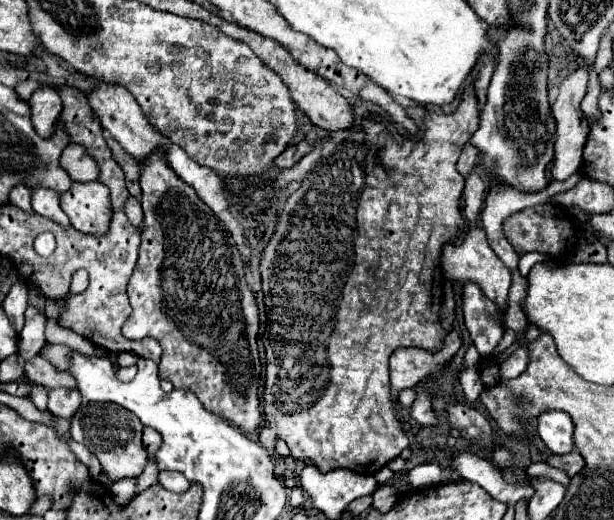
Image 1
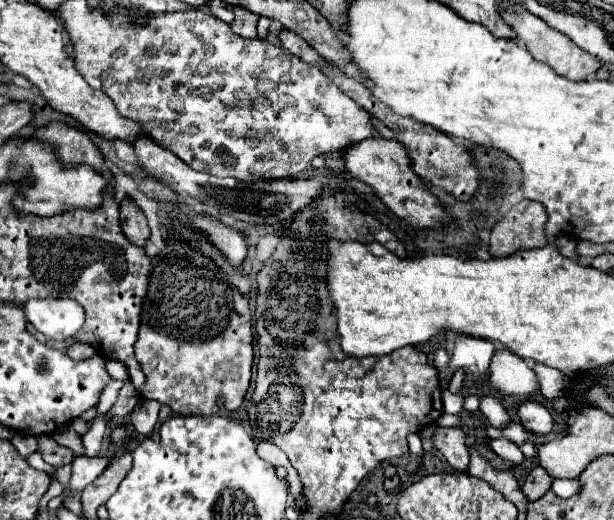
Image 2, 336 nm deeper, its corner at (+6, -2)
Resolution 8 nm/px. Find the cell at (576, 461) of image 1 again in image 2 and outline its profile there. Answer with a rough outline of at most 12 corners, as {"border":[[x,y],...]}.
{"border":[[535,466],[523,482],[523,492],[533,502],[551,488],[553,478]]}

